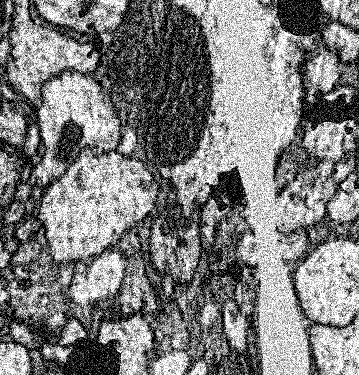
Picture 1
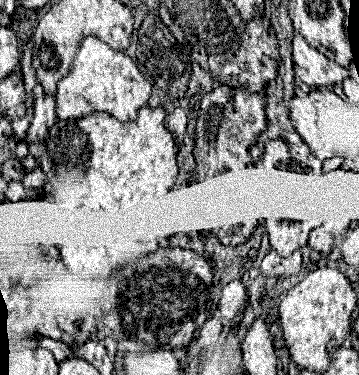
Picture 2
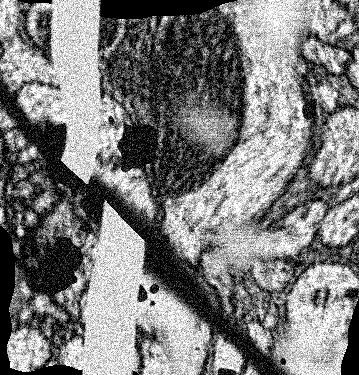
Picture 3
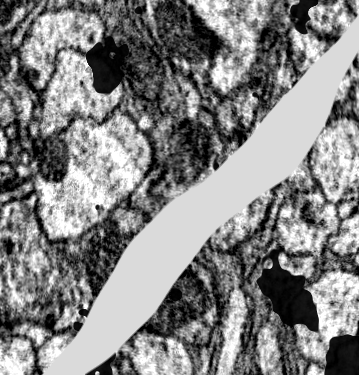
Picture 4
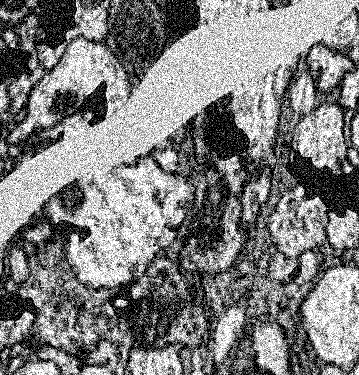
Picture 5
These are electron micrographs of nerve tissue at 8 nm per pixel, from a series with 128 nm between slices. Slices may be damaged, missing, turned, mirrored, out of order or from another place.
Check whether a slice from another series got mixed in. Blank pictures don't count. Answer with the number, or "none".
none

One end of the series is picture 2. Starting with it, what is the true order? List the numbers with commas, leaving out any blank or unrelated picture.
2, 4, 5, 1, 3

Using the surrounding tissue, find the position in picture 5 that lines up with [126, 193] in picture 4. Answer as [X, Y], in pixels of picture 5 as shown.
[165, 240]

